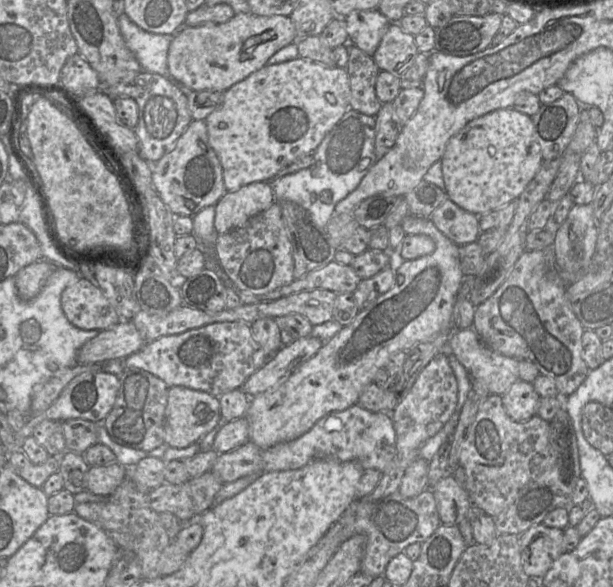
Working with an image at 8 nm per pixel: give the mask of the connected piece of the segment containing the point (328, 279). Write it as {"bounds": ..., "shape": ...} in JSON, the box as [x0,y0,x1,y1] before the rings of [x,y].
{"bounds":[259,261,361,303],"shape":[[[331,261],[326,266],[307,273],[300,279],[294,279],[290,284],[272,292],[260,295],[259,303],[270,302],[293,293],[317,288],[340,293],[353,293],[361,281],[351,265]]]}

